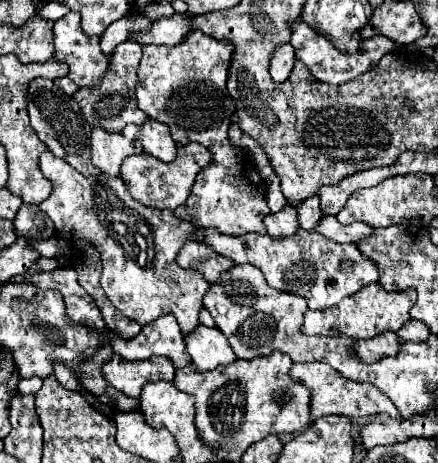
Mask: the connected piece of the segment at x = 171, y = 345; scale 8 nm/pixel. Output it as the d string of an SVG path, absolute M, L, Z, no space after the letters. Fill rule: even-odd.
M161 315L153 323L145 325L135 339L123 339L111 331L111 349L127 361L165 355L171 359L175 369L183 369L191 363L187 349L183 347L179 323L173 315Z

